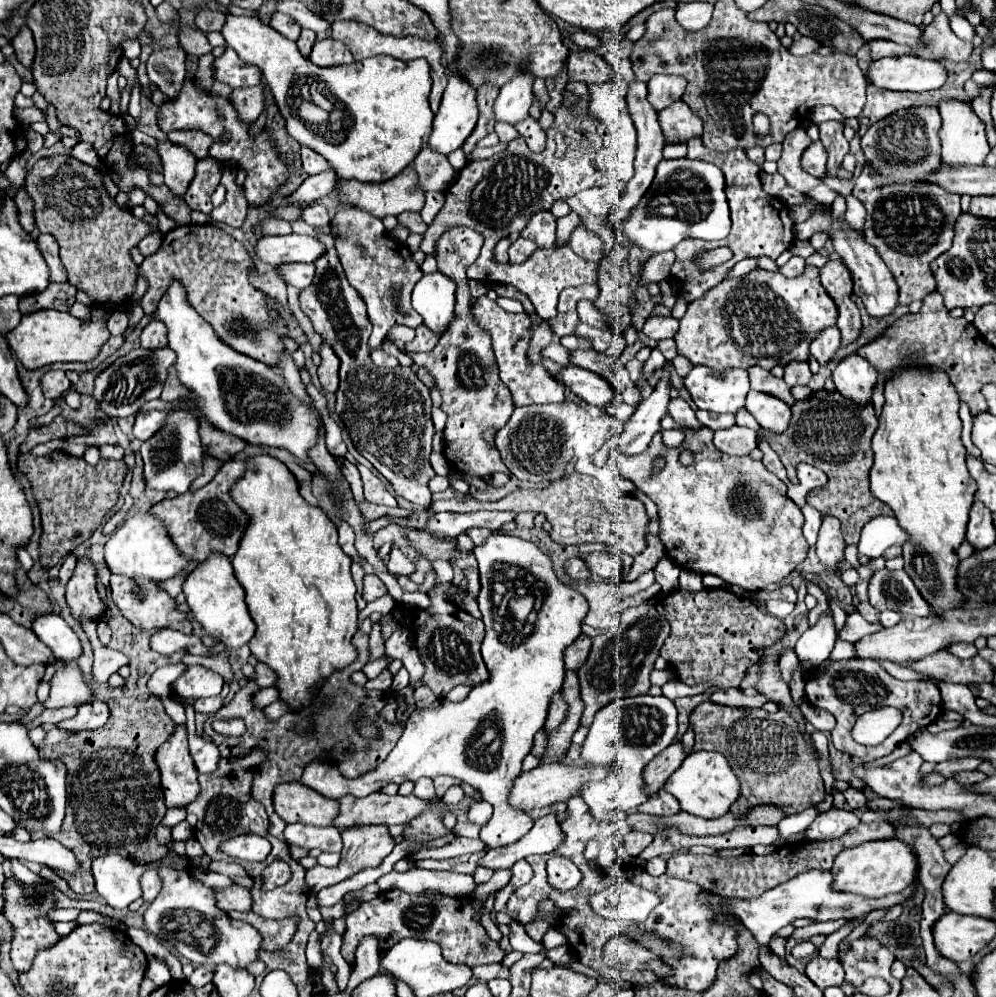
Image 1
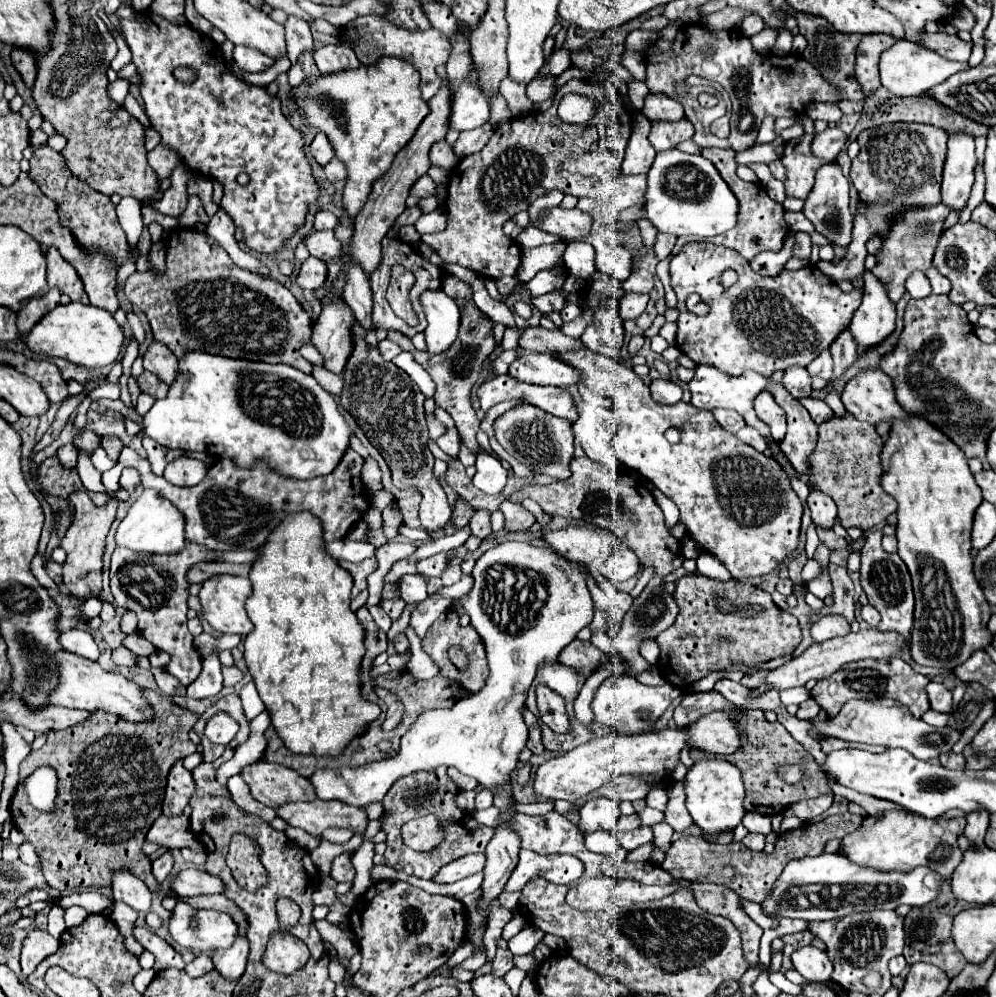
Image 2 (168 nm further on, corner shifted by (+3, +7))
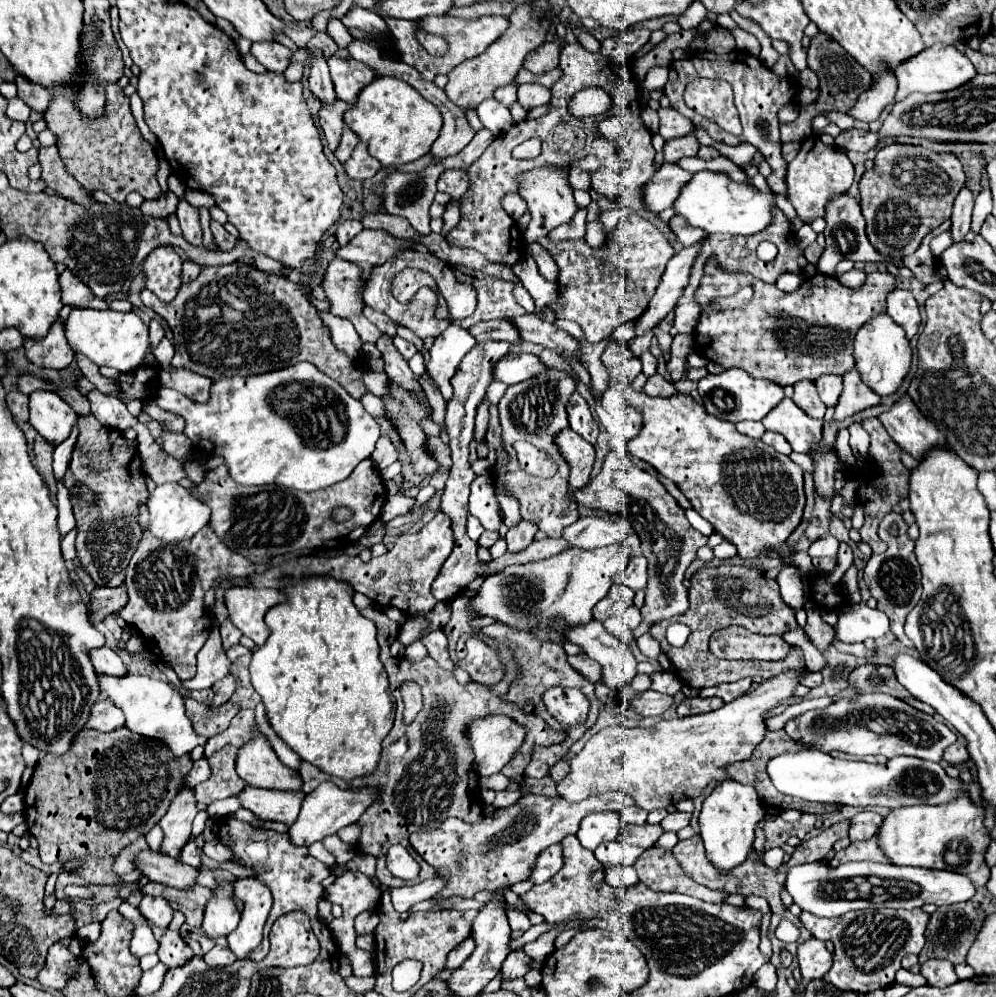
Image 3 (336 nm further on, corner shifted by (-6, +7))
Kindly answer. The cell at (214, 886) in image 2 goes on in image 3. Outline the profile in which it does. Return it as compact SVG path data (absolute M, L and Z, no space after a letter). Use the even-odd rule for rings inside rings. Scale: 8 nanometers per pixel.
M144 851L136 857L136 867L146 875L150 881L174 887L174 889L190 889L196 885L200 875L198 869L178 863L168 855L160 855L158 851Z

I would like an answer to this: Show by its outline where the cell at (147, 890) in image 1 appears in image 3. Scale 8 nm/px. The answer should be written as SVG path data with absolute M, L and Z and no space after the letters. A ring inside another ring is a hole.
M188 841L184 847L182 847L182 851L180 851L182 855L178 857L178 861L180 863L188 863L188 865L192 865L192 867L200 867L200 851L196 849L196 845L194 845L194 841Z

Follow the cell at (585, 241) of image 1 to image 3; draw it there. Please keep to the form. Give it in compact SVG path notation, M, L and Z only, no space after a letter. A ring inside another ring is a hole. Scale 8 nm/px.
M540 167L520 175L520 195L522 199L526 199L528 211L532 213L532 221L524 233L526 243L536 243L538 239L546 237L554 227L570 223L578 211L578 205L574 203L574 197L572 197L572 189L568 187L566 173L560 173L560 169Z

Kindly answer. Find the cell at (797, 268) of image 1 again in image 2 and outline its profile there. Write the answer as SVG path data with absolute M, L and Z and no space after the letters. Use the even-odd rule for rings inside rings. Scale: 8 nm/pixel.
M797 233L795 235L795 255L809 259L809 255L811 255L811 237L807 233Z

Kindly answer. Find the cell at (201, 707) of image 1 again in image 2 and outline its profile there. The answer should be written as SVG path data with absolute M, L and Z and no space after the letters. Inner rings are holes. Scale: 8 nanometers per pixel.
M213 651L211 655L203 657L203 671L191 685L187 685L187 695L195 699L205 699L217 695L221 689L223 689L223 675L221 675L219 651Z

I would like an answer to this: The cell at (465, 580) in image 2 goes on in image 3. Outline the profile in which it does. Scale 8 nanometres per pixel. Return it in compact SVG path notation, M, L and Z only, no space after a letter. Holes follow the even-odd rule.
M542 539L542 541L534 541L530 547L518 552L506 552L498 559L494 559L486 563L487 574L491 575L496 571L502 571L508 565L519 565L532 561L532 559L544 559L544 557L552 557L564 549L568 549L568 541L566 539Z

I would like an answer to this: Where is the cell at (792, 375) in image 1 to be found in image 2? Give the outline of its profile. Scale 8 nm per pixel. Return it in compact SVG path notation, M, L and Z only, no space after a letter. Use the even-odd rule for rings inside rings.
M791 367L791 369L787 369L785 377L783 377L783 387L795 399L805 399L805 397L809 397L813 393L811 377L809 377L805 367Z

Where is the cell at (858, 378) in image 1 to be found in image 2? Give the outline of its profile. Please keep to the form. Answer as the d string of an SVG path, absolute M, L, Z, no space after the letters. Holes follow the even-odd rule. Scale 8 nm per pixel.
M883 371L861 373L857 379L847 383L841 399L851 415L871 425L881 421L893 423L895 419L907 419L907 413L895 401L893 381Z

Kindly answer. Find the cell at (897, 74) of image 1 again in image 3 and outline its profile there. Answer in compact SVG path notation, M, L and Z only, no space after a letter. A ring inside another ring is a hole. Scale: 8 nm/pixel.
M932 45L926 47L924 51L920 51L918 55L902 61L896 67L896 79L898 79L898 93L896 93L896 101L902 101L904 97L908 97L910 93L936 93L936 91L952 91L960 85L964 85L966 81L970 81L976 75L974 65L970 63L970 59L956 51L952 45Z

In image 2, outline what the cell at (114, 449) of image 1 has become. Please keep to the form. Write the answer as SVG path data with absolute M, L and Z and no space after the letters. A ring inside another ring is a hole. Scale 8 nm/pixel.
M125 446L116 465L102 474L102 483L111 491L120 488L120 472L126 465L133 465L143 479L145 487L159 491L163 497L173 501L185 515L185 537L193 543L205 545L213 551L243 551L259 549L265 545L269 533L273 533L283 521L285 513L309 511L323 525L323 539L335 541L343 539L363 517L371 505L371 495L367 499L367 489L361 481L363 457L353 449L345 453L337 469L325 477L315 477L307 481L295 481L279 477L275 471L259 463L253 469L237 469L233 461L219 459L205 475L205 479L195 487L175 487L163 477L151 471L147 459L139 457L133 449Z

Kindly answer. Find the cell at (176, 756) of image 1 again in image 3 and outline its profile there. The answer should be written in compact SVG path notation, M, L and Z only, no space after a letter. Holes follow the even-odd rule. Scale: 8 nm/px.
M182 787L174 801L170 803L168 813L160 819L160 827L164 829L162 851L170 857L178 857L180 849L192 835L192 819L196 817L196 795L192 787Z

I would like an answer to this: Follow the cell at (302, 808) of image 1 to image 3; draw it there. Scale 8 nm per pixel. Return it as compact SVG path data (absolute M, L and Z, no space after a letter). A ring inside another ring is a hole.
M256 731L256 737L240 747L236 759L236 773L246 785L274 789L274 791L300 791L302 777L284 765L266 739Z

